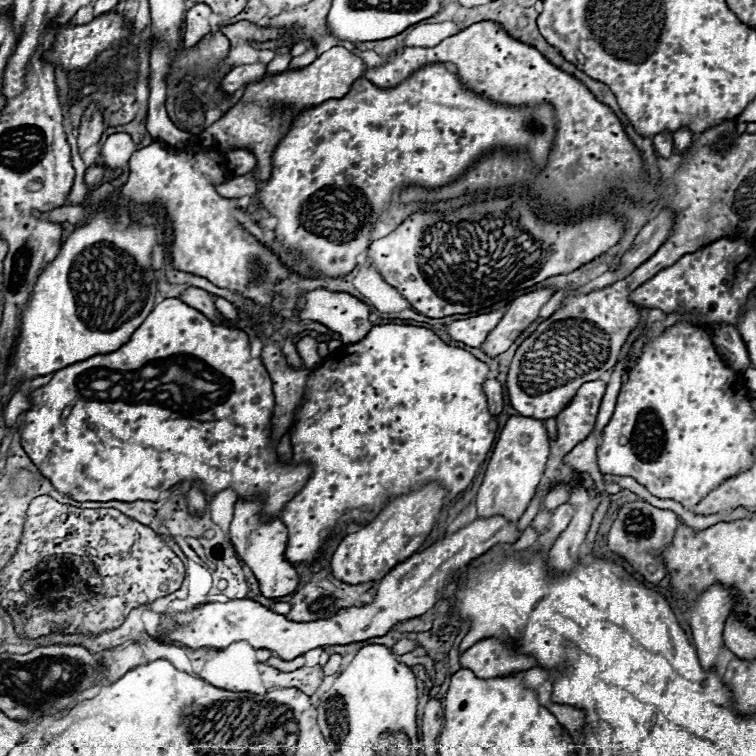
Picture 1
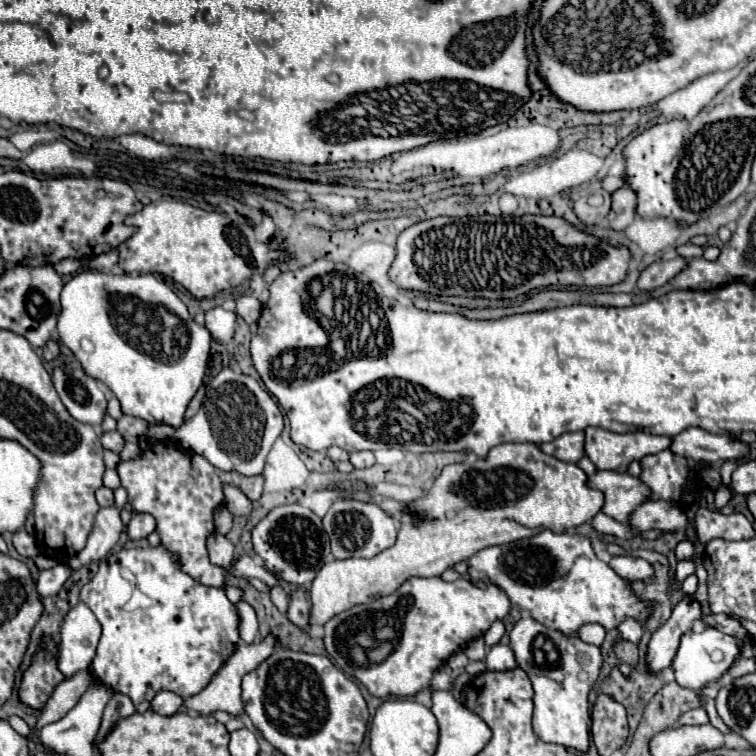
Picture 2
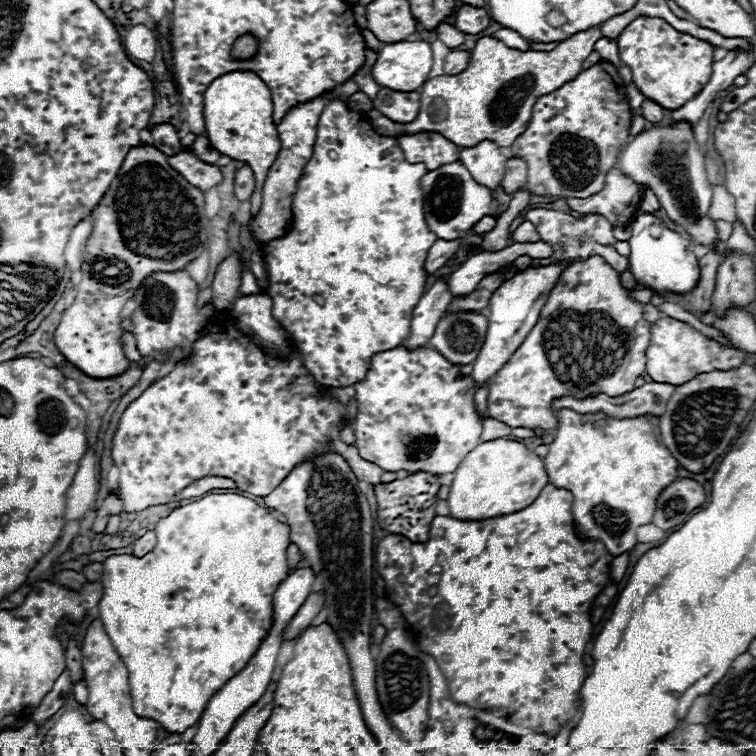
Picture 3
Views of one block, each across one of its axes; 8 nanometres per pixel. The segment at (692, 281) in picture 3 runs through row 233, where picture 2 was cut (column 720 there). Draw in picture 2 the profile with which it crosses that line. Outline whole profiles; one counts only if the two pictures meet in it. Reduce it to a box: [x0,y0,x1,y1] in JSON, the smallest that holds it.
[672,628,740,690]

